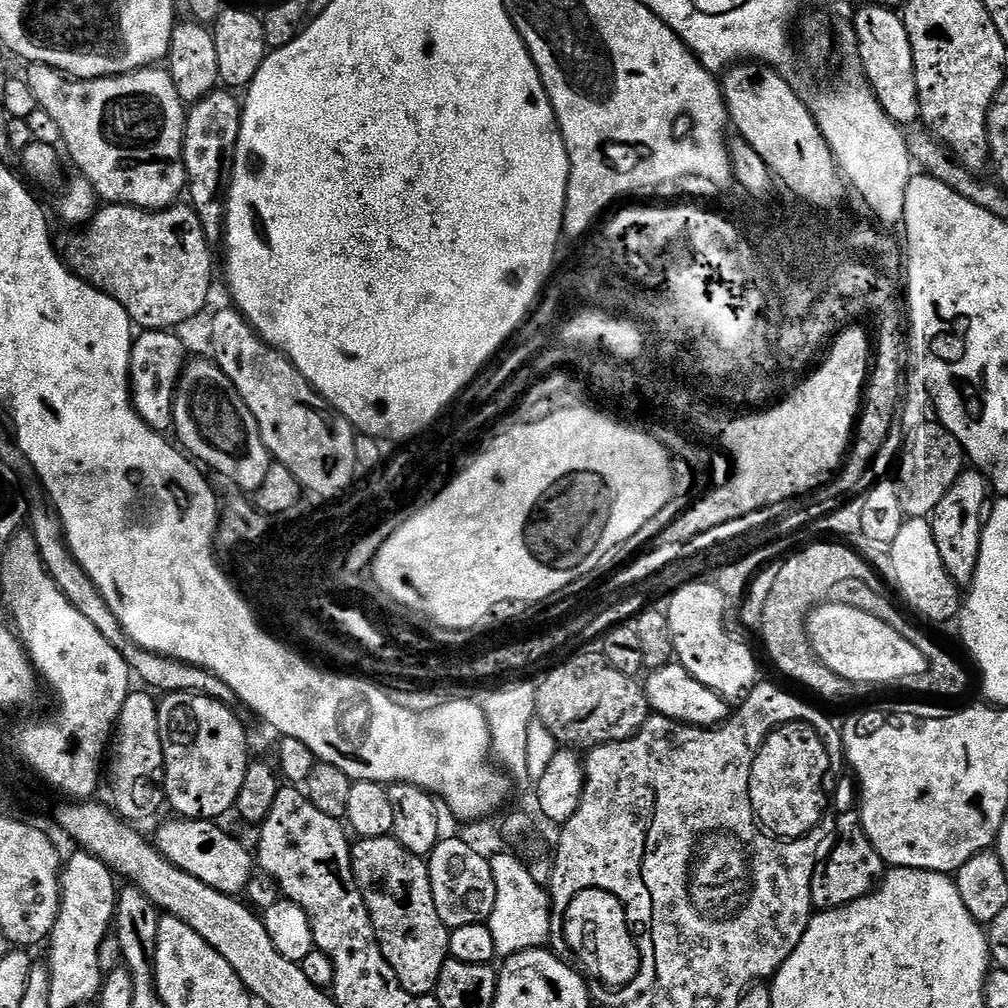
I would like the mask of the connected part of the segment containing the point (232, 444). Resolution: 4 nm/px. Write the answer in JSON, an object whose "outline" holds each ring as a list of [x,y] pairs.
{"outline":[[[189,359],[180,377],[176,390],[176,405],[172,408],[172,423],[177,436],[175,439],[182,445],[184,451],[201,465],[209,469],[212,467],[214,471],[229,476],[238,487],[255,493],[262,486],[262,482],[266,482],[266,476],[272,469],[274,463],[272,453],[264,445],[258,422],[254,414],[250,414],[250,406],[246,406],[234,382],[230,382],[230,378],[217,366],[215,359],[207,359]]]}

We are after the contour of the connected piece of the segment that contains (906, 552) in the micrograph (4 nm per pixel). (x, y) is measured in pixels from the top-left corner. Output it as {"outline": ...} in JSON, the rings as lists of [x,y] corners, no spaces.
{"outline":[[[924,518],[905,519],[902,530],[898,530],[898,538],[890,545],[892,553],[892,575],[900,587],[900,596],[920,616],[933,620],[936,624],[944,624],[947,620],[955,621],[962,607],[961,585],[950,578],[946,566],[942,564],[942,554],[938,554],[938,546],[934,542],[934,530],[931,523]]]}

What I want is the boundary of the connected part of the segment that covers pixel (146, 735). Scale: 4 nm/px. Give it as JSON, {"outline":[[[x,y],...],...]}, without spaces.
{"outline":[[[142,690],[129,691],[108,754],[108,771],[112,774],[115,788],[115,811],[134,824],[142,824],[142,821],[154,817],[166,802],[163,776],[165,754],[157,716],[159,703],[151,691]]]}

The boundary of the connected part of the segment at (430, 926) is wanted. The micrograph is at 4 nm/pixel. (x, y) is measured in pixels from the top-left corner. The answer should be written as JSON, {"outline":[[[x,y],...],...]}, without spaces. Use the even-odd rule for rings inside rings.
{"outline":[[[395,835],[365,836],[352,844],[352,869],[356,884],[368,907],[376,937],[382,946],[382,954],[386,962],[390,962],[394,974],[398,974],[398,982],[402,982],[406,991],[415,996],[433,995],[436,991],[438,974],[442,974],[442,966],[450,959],[448,955],[450,930],[438,916],[438,906],[434,904],[434,890],[430,882],[427,859],[408,850],[402,842],[396,840]]]}

